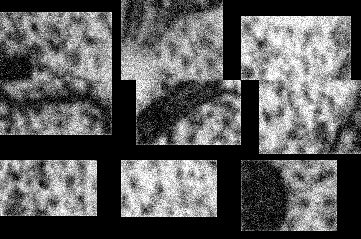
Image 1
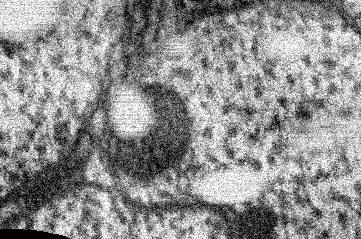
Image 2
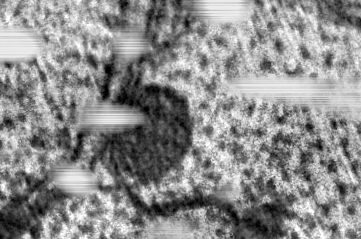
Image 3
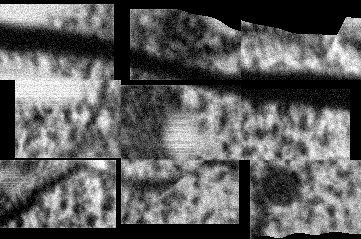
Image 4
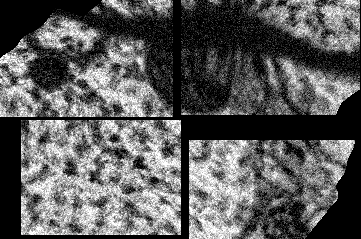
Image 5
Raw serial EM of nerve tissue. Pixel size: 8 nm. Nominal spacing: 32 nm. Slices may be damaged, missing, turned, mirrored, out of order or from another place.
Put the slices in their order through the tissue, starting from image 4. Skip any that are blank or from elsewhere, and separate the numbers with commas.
4, 5, 2, 1, 3

